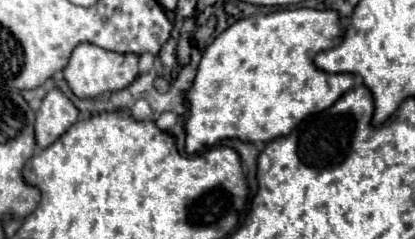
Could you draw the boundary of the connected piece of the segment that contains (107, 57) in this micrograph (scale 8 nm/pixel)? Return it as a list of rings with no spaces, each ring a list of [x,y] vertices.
[[[82,42],[74,48],[68,66],[64,68],[64,78],[78,98],[94,98],[102,92],[114,92],[128,88],[138,78],[138,54],[118,54],[104,50],[100,46]]]

